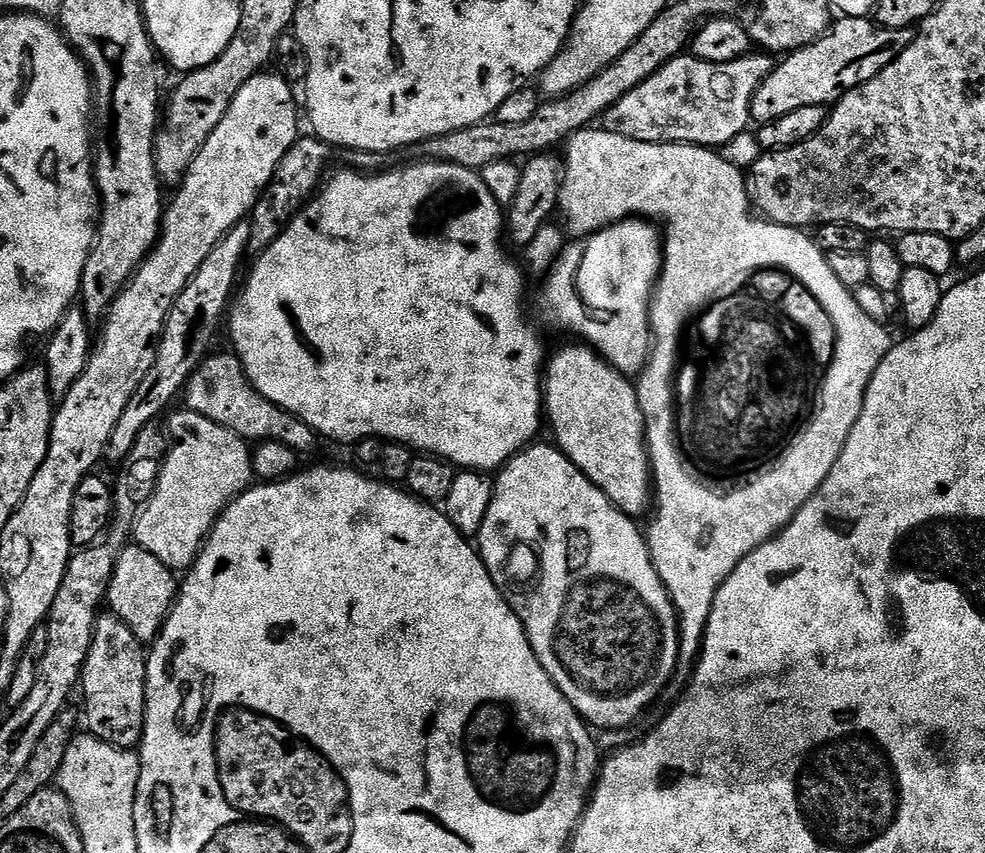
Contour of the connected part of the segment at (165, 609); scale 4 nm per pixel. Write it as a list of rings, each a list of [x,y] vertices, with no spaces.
[[[132,542],[118,554],[114,574],[108,583],[106,604],[114,615],[122,618],[126,626],[130,626],[134,638],[138,638],[141,644],[148,646],[159,636],[164,619],[172,612],[177,591],[177,573],[162,562],[158,562],[158,558],[150,554],[150,550]]]

